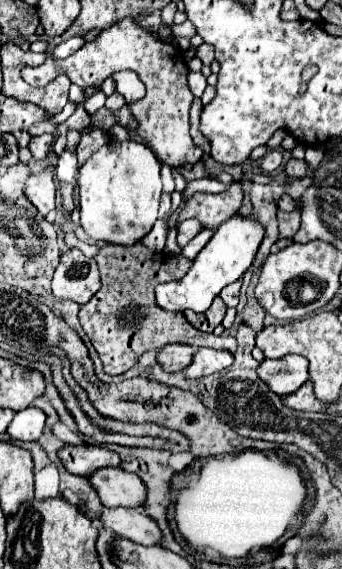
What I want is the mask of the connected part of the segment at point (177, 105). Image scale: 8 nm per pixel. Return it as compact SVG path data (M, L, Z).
M133 18L121 20L113 24L113 28L103 30L99 40L85 44L67 60L51 60L47 58L39 66L27 66L21 70L21 78L31 86L47 86L59 74L67 74L69 80L81 88L99 86L107 76L133 70L139 80L145 84L145 96L133 104L129 104L133 116L139 120L139 132L135 132L141 140L145 140L157 158L167 166L183 166L197 164L203 156L203 150L193 144L189 136L189 108L193 102L193 94L187 86L187 62L183 52L171 44L155 38L151 32L143 30L141 24Z

